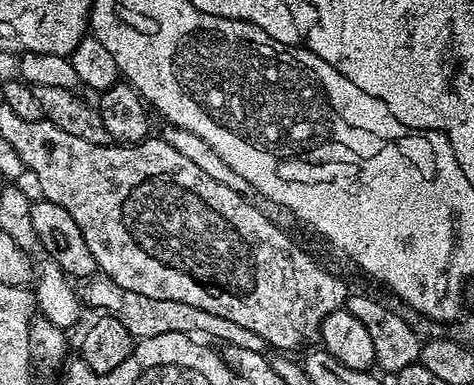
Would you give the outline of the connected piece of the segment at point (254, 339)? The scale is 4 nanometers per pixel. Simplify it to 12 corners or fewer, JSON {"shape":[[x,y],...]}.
{"shape":[[100,272],[84,301],[134,339],[179,332],[266,353],[259,332],[180,300],[119,288]]}

